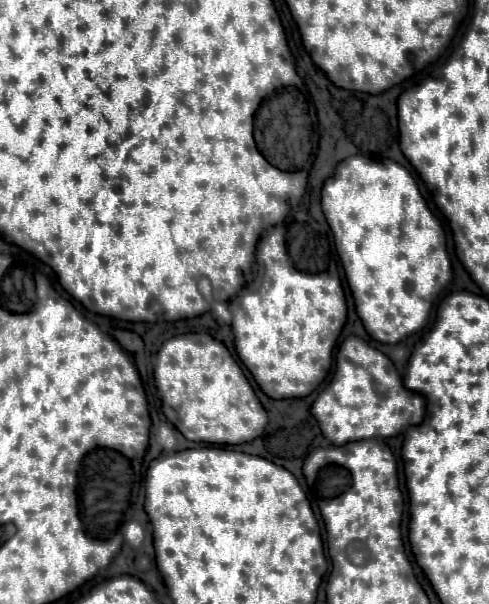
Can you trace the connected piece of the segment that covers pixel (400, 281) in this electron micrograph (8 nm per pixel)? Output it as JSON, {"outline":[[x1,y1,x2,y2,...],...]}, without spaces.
{"outline":[[349,156,337,166,335,174,325,180,325,186,321,190,321,206,333,230,337,254,343,262,347,282,355,298,357,314,371,338,387,344,397,344,407,334,419,332,427,324,431,306,451,280,453,270,447,254,445,228,427,206,411,172,389,158,385,158,381,166,367,156]]}

